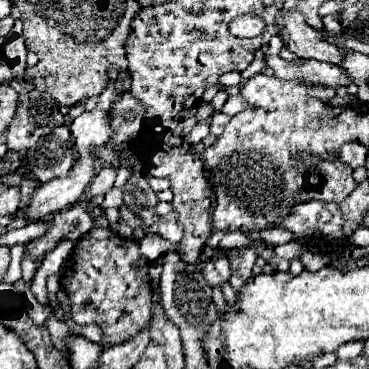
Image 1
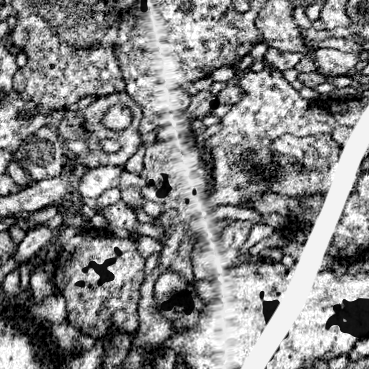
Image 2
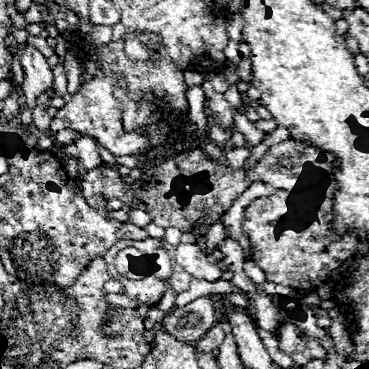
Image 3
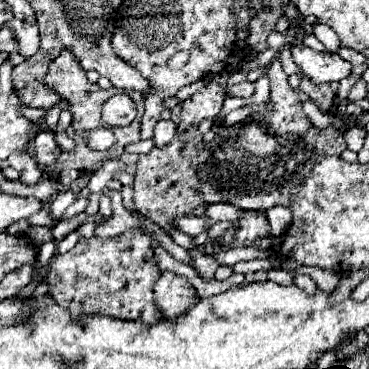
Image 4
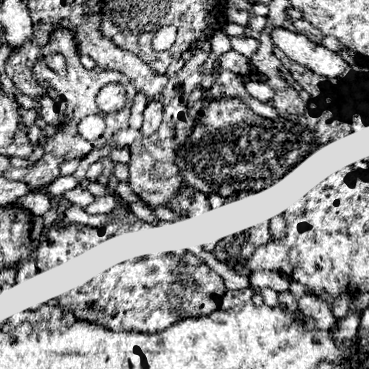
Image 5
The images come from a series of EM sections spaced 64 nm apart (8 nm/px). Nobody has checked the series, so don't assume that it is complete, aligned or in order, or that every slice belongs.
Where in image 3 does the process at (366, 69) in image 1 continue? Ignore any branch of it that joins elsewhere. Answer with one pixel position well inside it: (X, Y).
(39, 79)

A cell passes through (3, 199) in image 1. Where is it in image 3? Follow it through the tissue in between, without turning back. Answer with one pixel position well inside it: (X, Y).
(231, 365)

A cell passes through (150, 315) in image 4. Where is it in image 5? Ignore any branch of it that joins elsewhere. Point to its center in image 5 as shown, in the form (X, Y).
(126, 288)

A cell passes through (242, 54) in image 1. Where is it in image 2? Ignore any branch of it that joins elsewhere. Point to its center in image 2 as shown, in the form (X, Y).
(187, 33)

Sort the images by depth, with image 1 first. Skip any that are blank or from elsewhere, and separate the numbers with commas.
1, 2, 3, 4, 5

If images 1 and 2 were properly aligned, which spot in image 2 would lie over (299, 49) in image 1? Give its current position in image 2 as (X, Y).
(289, 46)

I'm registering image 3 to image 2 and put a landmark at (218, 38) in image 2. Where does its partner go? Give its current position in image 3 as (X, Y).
(36, 179)

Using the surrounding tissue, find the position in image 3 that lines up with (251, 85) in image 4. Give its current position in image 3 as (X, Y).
(75, 145)

